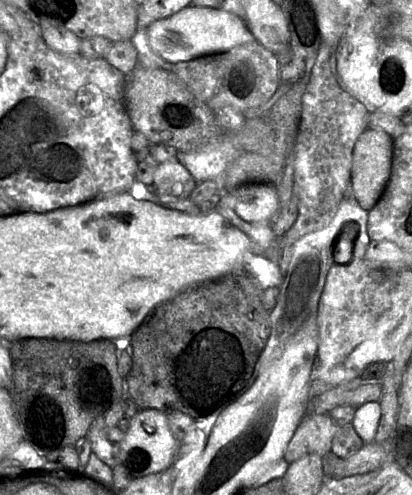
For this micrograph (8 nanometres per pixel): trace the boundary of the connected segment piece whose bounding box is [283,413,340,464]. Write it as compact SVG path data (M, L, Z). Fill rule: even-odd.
M305 414L289 441L283 458L290 464L302 456L315 453L324 456L331 451L338 426L327 414Z

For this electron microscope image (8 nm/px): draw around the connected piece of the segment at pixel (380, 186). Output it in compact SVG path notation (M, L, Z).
M366 128L357 138L351 167L351 185L359 206L369 212L381 197L391 175L393 138L382 130Z

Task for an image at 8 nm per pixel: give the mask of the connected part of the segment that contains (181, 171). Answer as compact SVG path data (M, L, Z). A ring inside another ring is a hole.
M179 160L159 163L151 187L158 196L187 198L198 185Z

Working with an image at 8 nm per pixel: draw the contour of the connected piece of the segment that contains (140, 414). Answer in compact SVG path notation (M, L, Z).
M140 409L130 420L121 443L121 464L132 478L157 474L172 467L179 442L172 434L166 414L155 409Z

